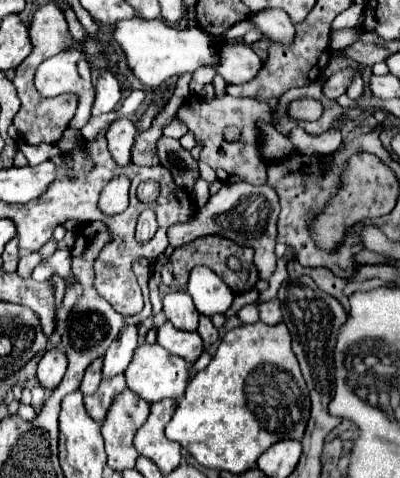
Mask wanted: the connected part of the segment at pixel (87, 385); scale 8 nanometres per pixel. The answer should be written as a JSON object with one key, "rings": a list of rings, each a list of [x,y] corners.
{"rings":[[[95,359],[95,361],[87,367],[87,371],[85,371],[85,375],[83,375],[83,381],[81,381],[81,387],[79,387],[79,389],[83,391],[83,395],[91,395],[91,393],[97,391],[99,381],[101,381],[99,369],[101,369],[101,359]]]}

